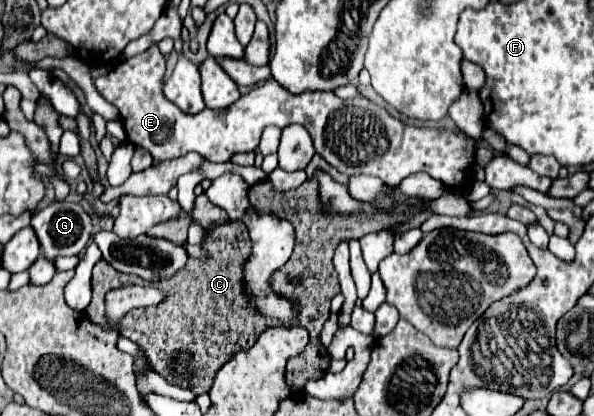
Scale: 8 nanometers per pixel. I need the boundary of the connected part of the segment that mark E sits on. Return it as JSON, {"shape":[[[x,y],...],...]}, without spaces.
{"shape":[[[151,47],[145,53],[125,59],[109,74],[94,80],[97,91],[119,109],[127,139],[147,149],[157,163],[181,157],[189,151],[195,151],[213,163],[227,163],[235,153],[255,151],[263,129],[267,125],[277,125],[285,127],[279,145],[279,167],[285,171],[305,169],[317,151],[337,171],[345,175],[373,175],[379,177],[385,185],[399,185],[405,177],[419,171],[429,173],[447,189],[465,191],[473,181],[471,168],[474,163],[475,141],[463,131],[445,127],[409,127],[365,97],[341,101],[331,91],[291,95],[275,81],[267,81],[255,87],[251,93],[243,95],[227,109],[203,109],[197,115],[185,115],[183,111],[179,111],[179,107],[165,99],[163,73],[165,57],[159,53],[157,47]]]}

